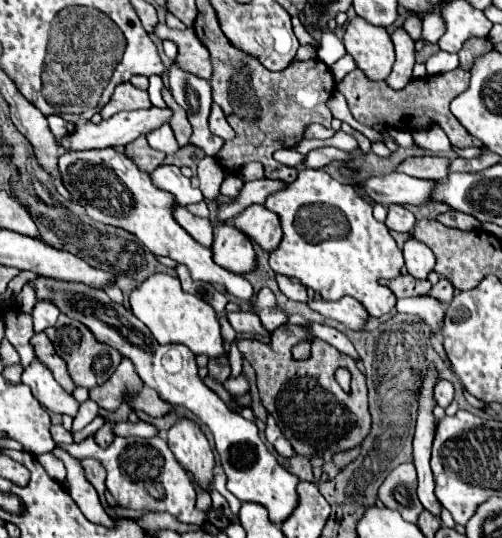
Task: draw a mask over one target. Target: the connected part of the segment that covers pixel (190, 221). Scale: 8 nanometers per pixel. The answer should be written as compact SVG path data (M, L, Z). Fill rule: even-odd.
M176 206L174 212L172 212L172 216L176 216L176 222L178 222L196 242L200 242L200 244L206 246L206 248L212 246L212 232L214 232L214 228L212 228L212 224L210 224L208 218L198 218L198 216L190 214L184 206Z

